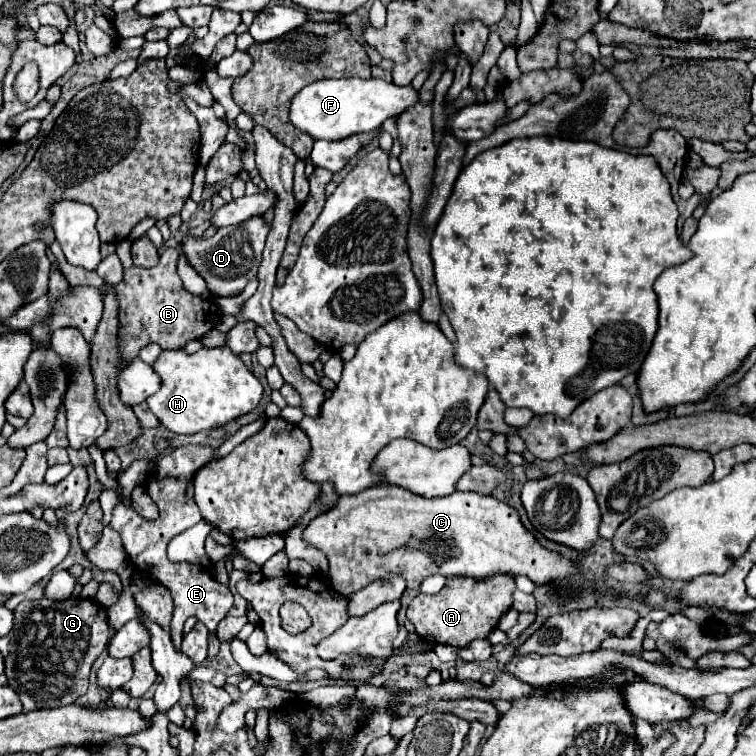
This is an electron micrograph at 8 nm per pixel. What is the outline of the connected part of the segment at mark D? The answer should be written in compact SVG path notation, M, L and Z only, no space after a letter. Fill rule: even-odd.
M253 217L241 225L231 225L219 229L213 237L193 237L187 235L181 241L181 251L187 257L189 265L197 269L197 273L205 279L207 289L217 297L233 297L243 293L247 283L257 277L257 269L261 265L261 253L265 247L265 237L269 235L269 227L263 217Z

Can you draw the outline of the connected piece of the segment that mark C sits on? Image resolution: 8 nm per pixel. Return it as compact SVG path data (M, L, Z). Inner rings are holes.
M381 483L381 485L369 487L369 489L361 491L361 493L339 497L339 501L337 501L337 505L335 505L333 509L329 509L329 511L325 511L323 515L315 517L315 519L305 527L303 539L305 539L311 547L315 547L315 549L319 549L319 551L325 553L325 557L327 557L327 561L329 561L329 575L333 577L333 589L339 591L339 593L343 593L343 595L347 595L347 597L353 595L353 593L357 593L359 589L363 589L363 587L369 585L371 581L387 577L389 573L401 573L401 575L405 577L405 581L407 581L407 589L419 589L419 583L421 583L425 577L435 575L435 573L445 575L445 577L467 575L467 577L473 577L473 579L479 579L479 581L485 579L485 577L489 577L489 575L497 575L497 573L525 575L525 577L529 577L529 579L531 579L535 585L539 585L539 587L541 587L541 585L551 585L553 581L559 581L559 579L569 579L569 577L573 577L573 573L577 573L577 569L573 569L573 561L569 561L569 557L563 557L563 555L559 555L559 553L555 553L555 551L545 549L545 547L523 527L523 523L521 523L521 519L519 519L519 513L517 513L511 505L507 505L507 503L495 499L493 495L481 495L481 493L463 493L463 491L457 491L457 493L451 493L451 495L447 495L447 497L431 497L431 499L429 499L429 497L417 497L415 493L409 493L407 489L401 489L401 487L395 487L395 485L389 485L389 483Z

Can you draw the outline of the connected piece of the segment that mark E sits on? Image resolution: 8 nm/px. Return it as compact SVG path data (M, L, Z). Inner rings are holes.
M199 443L199 445L175 447L171 451L171 455L155 457L157 471L147 477L145 487L147 487L147 493L151 495L151 499L159 507L157 519L145 521L144 518L140 518L137 512L122 502L119 502L112 511L111 527L115 531L119 531L119 535L123 539L123 547L125 547L129 559L133 561L133 565L137 569L147 571L147 575L151 575L153 579L163 583L171 591L171 595L175 595L173 597L175 611L173 611L173 619L171 619L171 639L179 651L183 638L183 623L187 617L195 615L199 621L203 621L207 625L207 629L215 637L219 621L233 607L231 591L227 587L219 585L207 569L203 569L199 565L191 565L191 563L171 563L165 557L165 549L167 549L169 541L175 535L187 531L189 527L193 527L201 521L201 513L193 499L193 477L205 463L209 463L215 457L215 451L217 451L217 447ZM177 611L183 615L177 615Z

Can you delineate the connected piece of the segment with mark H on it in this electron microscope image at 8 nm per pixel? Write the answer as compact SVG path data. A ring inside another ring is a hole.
M227 347L199 349L187 355L183 349L163 351L153 369L161 375L161 389L147 399L159 423L173 433L199 433L223 427L229 421L255 411L263 397L261 381Z

